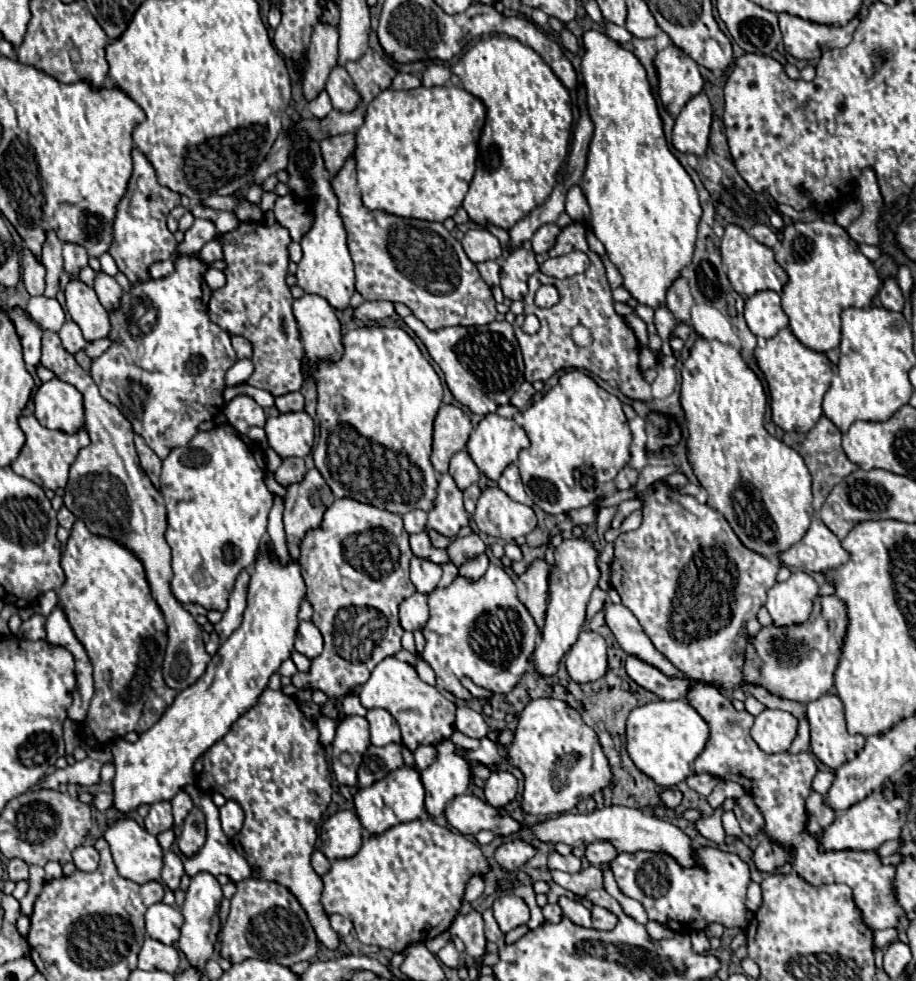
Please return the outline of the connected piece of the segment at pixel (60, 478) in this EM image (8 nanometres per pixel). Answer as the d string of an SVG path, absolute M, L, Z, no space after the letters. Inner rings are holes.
M22 415L18 419L18 423L20 423L20 429L24 431L24 435L26 435L26 443L24 443L18 459L12 463L12 469L18 475L34 481L42 489L52 489L54 491L58 487L66 487L70 465L74 463L78 451L90 443L86 429L78 429L78 433L52 431L52 429L42 427L34 415Z

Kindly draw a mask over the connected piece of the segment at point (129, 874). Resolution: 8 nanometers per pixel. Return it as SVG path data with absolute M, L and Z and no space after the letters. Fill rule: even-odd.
M120 819L112 827L106 829L104 839L110 843L114 863L118 867L118 873L124 879L130 879L138 885L148 881L158 881L162 871L162 847L158 845L158 839L150 835L146 829L142 829L134 819Z

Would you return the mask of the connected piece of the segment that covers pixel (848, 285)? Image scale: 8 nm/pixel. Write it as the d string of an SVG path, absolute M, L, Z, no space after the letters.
M816 219L812 223L796 221L784 229L782 247L776 253L776 263L786 271L788 281L780 291L782 309L790 319L790 329L794 337L812 351L826 353L840 345L840 313L846 307L870 307L874 295L878 293L882 281L872 267L872 263L858 251L856 243L850 239L844 227L836 223L828 223L824 219Z

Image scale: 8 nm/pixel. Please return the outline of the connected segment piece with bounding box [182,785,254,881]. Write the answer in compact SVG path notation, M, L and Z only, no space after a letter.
M196 785L182 787L182 789L190 795L194 807L198 807L198 809L206 815L206 843L204 843L204 847L198 851L198 855L194 855L194 857L184 857L184 859L182 859L186 875L188 875L188 877L194 877L194 875L200 873L200 871L208 871L208 873L212 873L212 875L222 875L222 873L224 873L224 875L228 875L232 881L244 881L244 879L254 877L254 867L252 867L242 855L236 853L236 849L230 845L230 841L228 841L226 835L222 833L220 819L218 819L218 807L212 803L210 793L200 791Z

